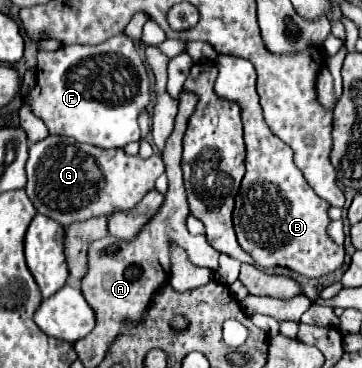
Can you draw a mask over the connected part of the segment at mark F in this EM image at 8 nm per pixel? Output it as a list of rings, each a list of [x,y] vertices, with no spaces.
[[[116,35],[100,45],[68,45],[58,51],[40,51],[36,65],[36,87],[22,99],[44,121],[52,135],[74,137],[76,141],[96,147],[126,147],[130,141],[140,141],[138,113],[150,101],[148,65],[140,51],[134,49],[132,39]]]

